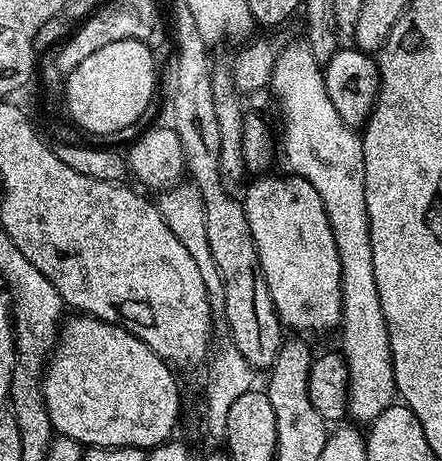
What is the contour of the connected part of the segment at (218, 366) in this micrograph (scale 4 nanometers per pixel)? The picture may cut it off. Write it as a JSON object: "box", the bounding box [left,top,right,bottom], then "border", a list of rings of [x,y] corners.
{"box":[155,182,255,442],"border":[[[178,182],[166,188],[156,197],[155,203],[159,214],[163,214],[163,222],[167,222],[171,234],[183,242],[187,254],[191,254],[195,266],[199,266],[199,274],[203,277],[203,286],[207,286],[207,298],[213,311],[213,336],[211,351],[207,356],[205,368],[205,424],[217,442],[224,441],[227,414],[242,394],[254,391],[253,376],[255,370],[229,337],[229,323],[225,317],[225,283],[219,274],[219,266],[215,266],[215,258],[211,254],[211,245],[207,243],[207,214],[203,206],[203,198],[196,184]]]}

